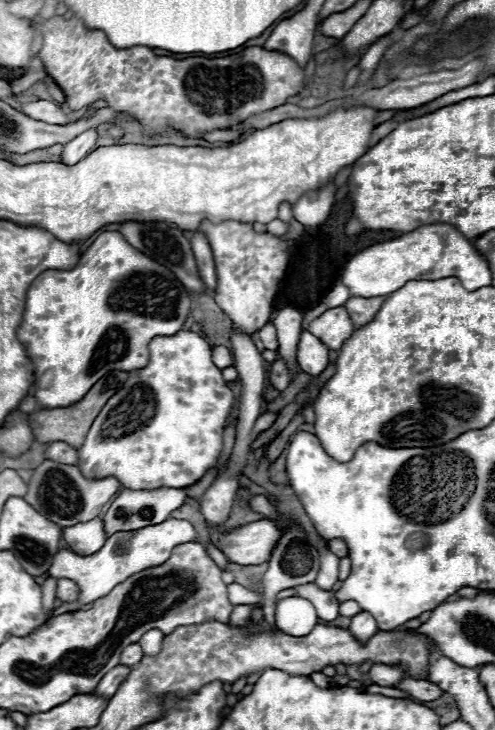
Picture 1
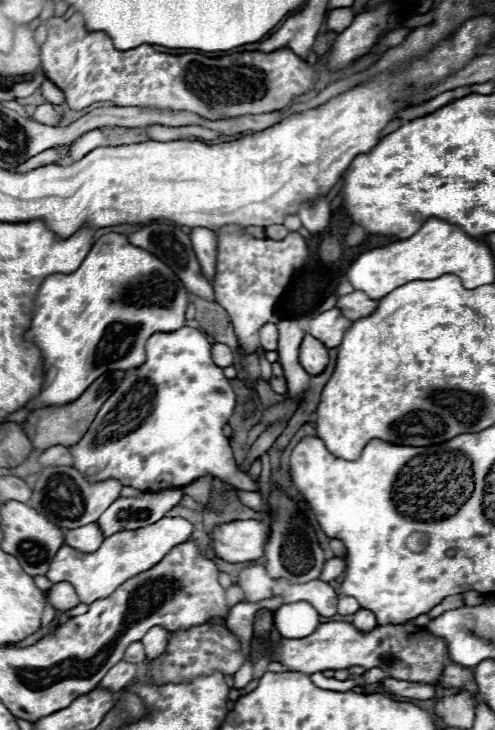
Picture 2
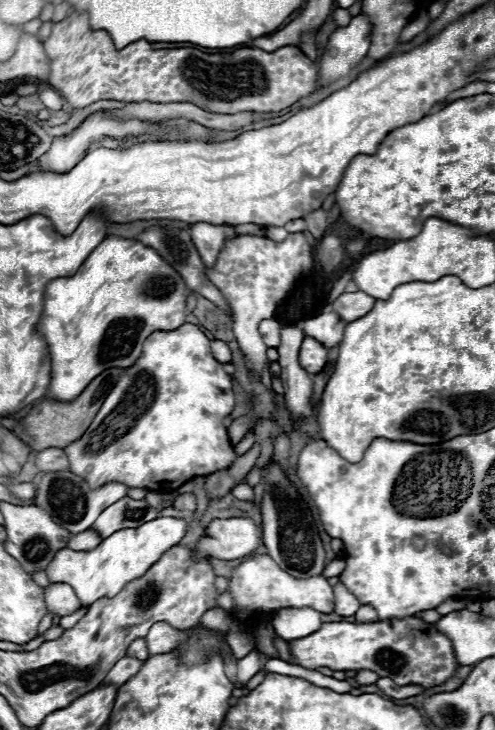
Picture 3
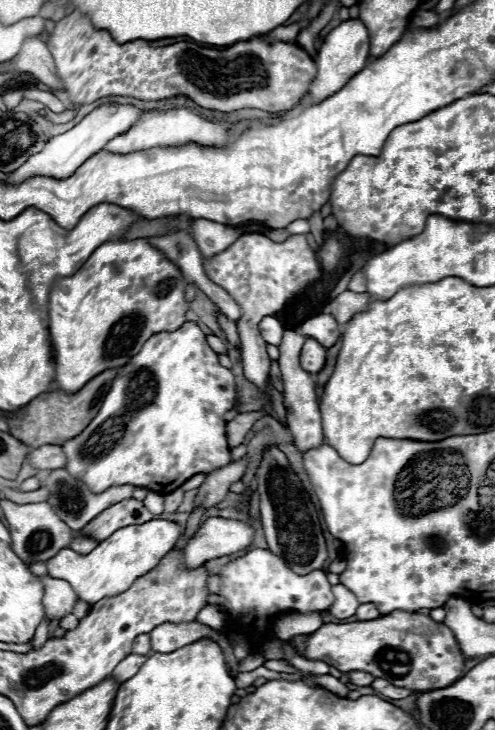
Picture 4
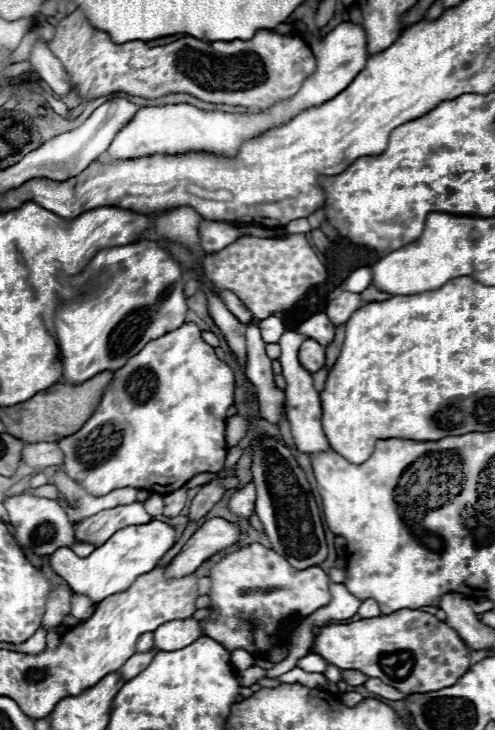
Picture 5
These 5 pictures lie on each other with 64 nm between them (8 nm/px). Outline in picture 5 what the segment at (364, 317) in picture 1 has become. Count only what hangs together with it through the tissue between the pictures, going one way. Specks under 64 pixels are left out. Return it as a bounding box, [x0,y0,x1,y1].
[326,292,362,326]

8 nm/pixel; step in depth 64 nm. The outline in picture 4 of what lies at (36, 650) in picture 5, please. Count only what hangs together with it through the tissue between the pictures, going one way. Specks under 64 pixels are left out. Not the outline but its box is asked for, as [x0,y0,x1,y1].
[32,620,48,650]

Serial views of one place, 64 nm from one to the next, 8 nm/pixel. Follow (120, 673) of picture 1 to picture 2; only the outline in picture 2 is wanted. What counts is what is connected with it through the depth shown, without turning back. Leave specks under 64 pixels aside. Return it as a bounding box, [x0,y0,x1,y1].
[98,660,138,692]

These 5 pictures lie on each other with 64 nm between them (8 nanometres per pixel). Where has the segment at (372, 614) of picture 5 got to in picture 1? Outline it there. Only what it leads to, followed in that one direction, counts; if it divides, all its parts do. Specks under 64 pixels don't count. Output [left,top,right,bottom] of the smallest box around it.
[350,612,378,642]

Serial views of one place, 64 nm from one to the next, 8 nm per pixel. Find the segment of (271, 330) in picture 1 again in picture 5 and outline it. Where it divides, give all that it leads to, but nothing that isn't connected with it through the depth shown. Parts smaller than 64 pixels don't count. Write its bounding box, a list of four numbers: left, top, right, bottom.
[258,316,286,342]

